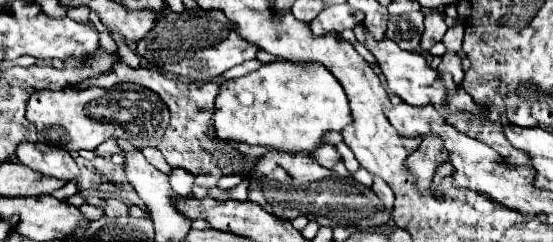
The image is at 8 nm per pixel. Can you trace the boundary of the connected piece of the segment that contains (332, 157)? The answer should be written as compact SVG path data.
M321 146L311 156L315 156L315 160L321 162L321 166L325 166L325 168L333 168L337 162L341 162L341 156L339 156L335 146Z

